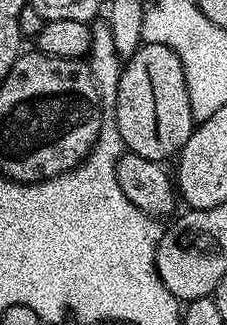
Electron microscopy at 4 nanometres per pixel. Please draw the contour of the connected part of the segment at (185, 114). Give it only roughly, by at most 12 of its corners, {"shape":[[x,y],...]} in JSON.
{"shape":[[145,42],[112,99],[126,151],[164,163],[193,135],[183,64]]}

